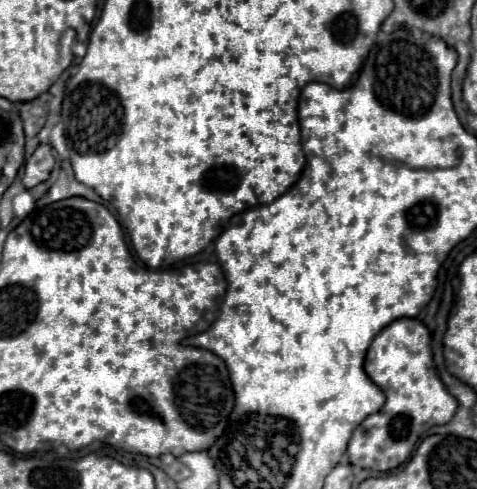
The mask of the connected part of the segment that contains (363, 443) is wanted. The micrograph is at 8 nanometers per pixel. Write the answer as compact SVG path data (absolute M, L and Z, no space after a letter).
M402 317L384 327L366 353L364 369L386 395L384 415L370 415L360 423L348 443L348 461L376 471L390 471L410 459L416 443L430 427L448 423L458 403L436 377L430 353L430 331L418 319Z

